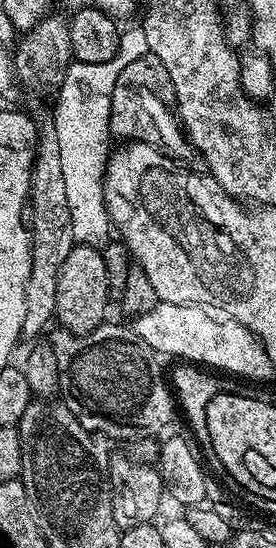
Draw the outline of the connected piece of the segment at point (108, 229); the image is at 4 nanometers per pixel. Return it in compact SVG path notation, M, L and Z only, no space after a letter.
M134 24L131 30L123 29L113 58L104 60L100 64L88 64L77 60L71 61L70 67L66 69L66 79L62 81L61 87L57 91L58 107L54 110L55 118L58 120L72 120L72 128L68 129L66 134L64 132L64 149L60 152L60 166L66 166L66 178L70 178L68 212L72 215L72 236L75 243L80 245L101 248L111 241L112 223L108 216L108 208L104 200L104 188L102 187L108 157L106 145L112 142L110 133L110 97L122 69L128 64L132 64L132 60L136 60L148 53L147 44L148 36L144 36L141 25Z

